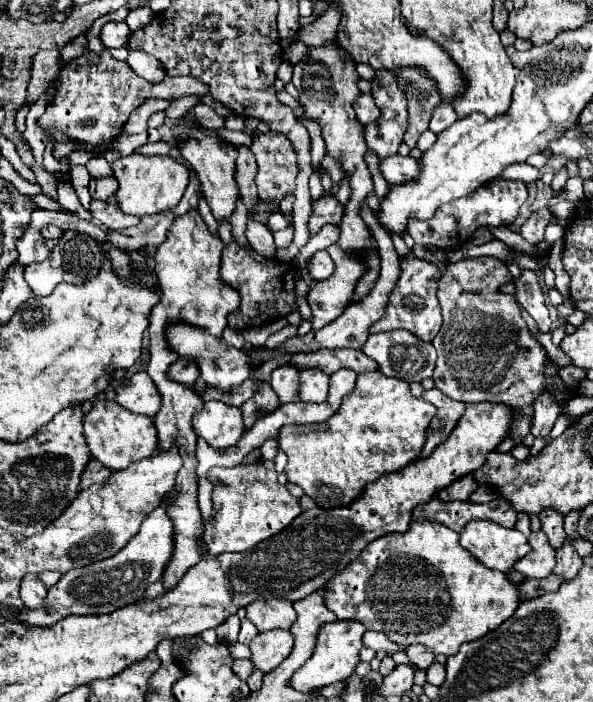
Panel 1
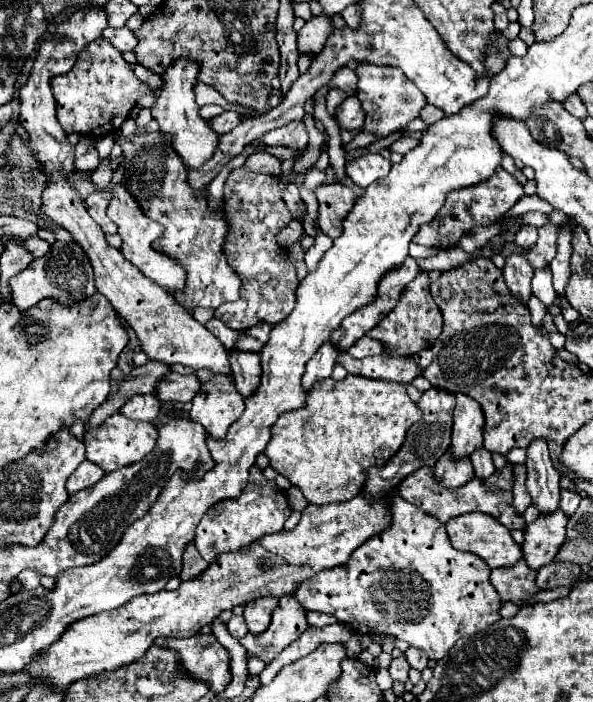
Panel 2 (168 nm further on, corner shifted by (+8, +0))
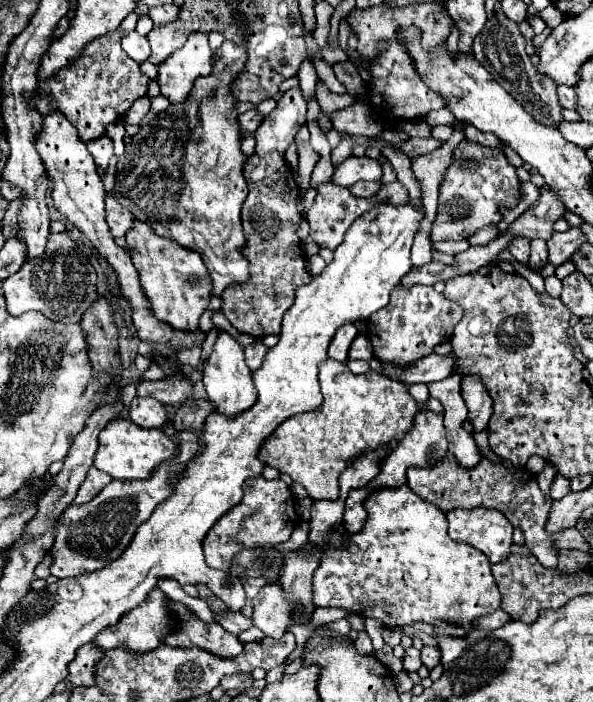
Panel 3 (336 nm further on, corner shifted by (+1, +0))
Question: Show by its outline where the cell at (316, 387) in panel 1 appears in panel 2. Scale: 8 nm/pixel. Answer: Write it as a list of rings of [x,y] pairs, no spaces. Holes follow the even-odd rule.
[[[326,342],[322,344],[322,348],[314,354],[314,358],[306,364],[306,372],[302,376],[302,388],[308,392],[316,382],[322,382],[326,378],[330,378],[332,368],[334,368],[334,360],[338,356],[338,350]]]

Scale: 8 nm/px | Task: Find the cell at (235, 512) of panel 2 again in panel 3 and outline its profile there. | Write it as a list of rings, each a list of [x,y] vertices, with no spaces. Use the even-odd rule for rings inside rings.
[[[263,476],[249,478],[245,480],[245,496],[241,504],[231,508],[209,530],[209,536],[203,542],[205,560],[211,568],[229,572],[233,556],[241,552],[241,548],[273,548],[273,544],[287,542],[297,520],[295,498],[283,480],[265,480]]]

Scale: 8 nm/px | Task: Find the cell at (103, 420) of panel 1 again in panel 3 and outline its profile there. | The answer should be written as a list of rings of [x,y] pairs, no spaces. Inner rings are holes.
[[[113,420],[99,434],[99,450],[95,454],[95,468],[107,472],[115,480],[147,480],[153,470],[171,458],[175,444],[163,430],[139,428],[129,420]]]

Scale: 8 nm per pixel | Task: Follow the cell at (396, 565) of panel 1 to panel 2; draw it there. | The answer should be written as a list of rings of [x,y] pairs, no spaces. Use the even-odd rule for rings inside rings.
[[[394,494],[390,510],[392,524],[390,528],[386,528],[386,532],[380,532],[378,536],[366,540],[366,544],[362,544],[362,548],[358,548],[358,552],[354,552],[354,556],[350,556],[346,564],[330,568],[330,572],[318,572],[318,576],[304,580],[296,592],[296,600],[304,610],[336,616],[340,624],[350,626],[358,634],[378,632],[382,636],[394,636],[408,642],[410,646],[420,648],[428,654],[428,658],[440,660],[458,638],[470,636],[498,622],[502,618],[502,598],[490,584],[488,564],[470,552],[458,552],[456,548],[452,548],[446,528],[440,520],[408,504],[398,494]],[[410,578],[422,580],[418,580],[420,584],[414,586]]]

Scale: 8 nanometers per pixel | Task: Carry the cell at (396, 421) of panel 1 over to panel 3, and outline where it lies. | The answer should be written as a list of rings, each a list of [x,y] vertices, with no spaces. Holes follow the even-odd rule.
[[[337,360],[321,362],[319,382],[325,398],[321,408],[297,414],[277,426],[273,436],[261,444],[259,458],[305,486],[313,500],[335,500],[339,496],[337,480],[341,472],[361,454],[397,444],[411,428],[419,406],[409,396],[405,384],[373,370],[353,374],[347,364],[337,364]]]

